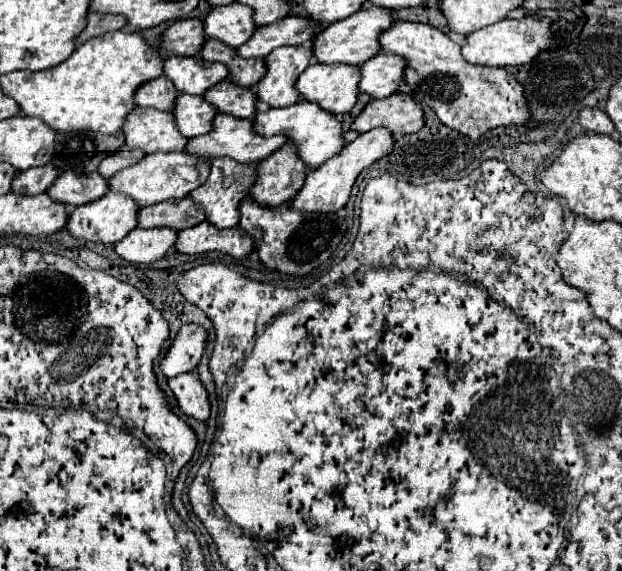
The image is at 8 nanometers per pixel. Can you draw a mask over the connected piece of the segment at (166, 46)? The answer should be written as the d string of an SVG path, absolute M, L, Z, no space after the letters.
M181 19L175 21L165 33L161 41L161 57L167 57L169 53L181 55L181 57L193 57L201 51L203 41L203 19Z

